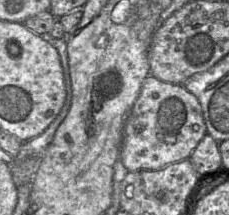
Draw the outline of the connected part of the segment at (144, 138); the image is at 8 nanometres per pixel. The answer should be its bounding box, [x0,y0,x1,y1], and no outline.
[119,75,207,172]

